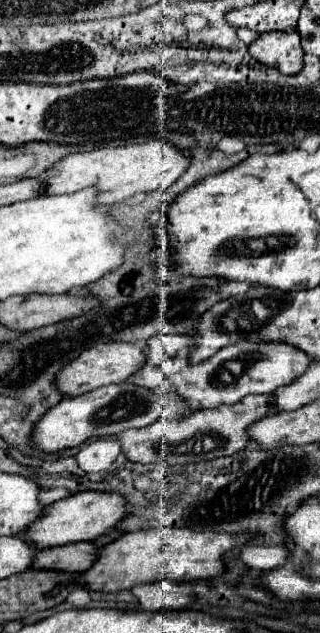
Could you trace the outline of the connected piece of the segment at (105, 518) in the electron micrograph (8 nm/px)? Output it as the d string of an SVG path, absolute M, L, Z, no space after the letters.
M109 491L75 493L67 499L49 505L47 515L43 515L43 519L35 523L35 527L27 529L27 537L35 539L35 543L39 543L39 547L43 549L79 543L79 541L93 541L105 535L105 531L115 529L125 515L127 515L127 499L119 493L109 493Z

